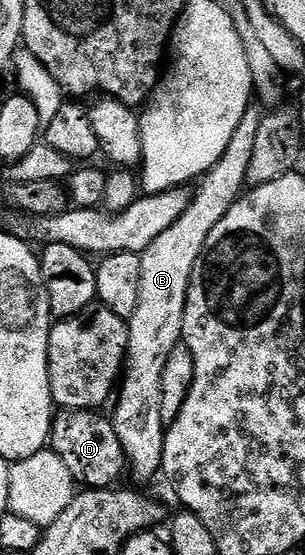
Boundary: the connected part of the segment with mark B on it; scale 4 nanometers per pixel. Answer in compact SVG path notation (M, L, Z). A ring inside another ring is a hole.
M251 105L244 113L240 125L236 125L236 133L232 133L232 141L228 141L228 149L224 149L224 157L216 161L216 165L202 176L196 190L190 196L188 209L184 209L180 219L169 226L166 232L160 233L152 245L141 254L140 265L140 301L136 305L136 313L128 321L130 324L130 336L128 337L128 349L124 370L120 376L120 386L116 391L116 402L113 404L114 415L112 422L116 429L116 437L120 437L120 445L126 454L129 474L134 474L138 483L146 483L155 474L162 470L162 454L164 453L164 441L166 440L167 424L160 417L160 377L164 377L164 365L168 362L168 353L176 349L176 345L182 342L182 322L184 321L184 309L186 308L186 294L192 277L192 269L200 257L200 253L206 244L208 233L216 229L216 225L232 209L237 199L244 194L246 174L248 173L248 161L252 161L252 148L256 143L256 133L260 133L263 112L257 111L257 106Z

